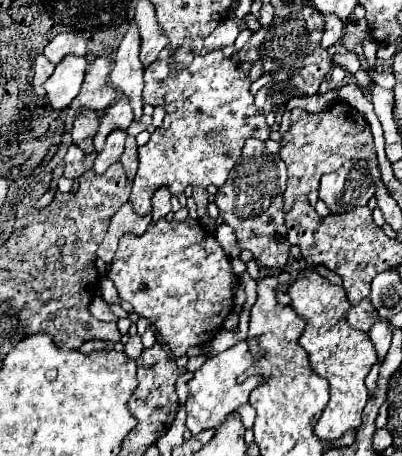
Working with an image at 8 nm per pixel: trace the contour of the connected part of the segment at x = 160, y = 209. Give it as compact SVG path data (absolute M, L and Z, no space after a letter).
M160 187L156 193L154 193L154 197L152 197L152 219L154 221L158 221L160 217L164 217L166 213L170 213L170 197L172 197L172 193L170 193L170 189L166 189L166 187Z

